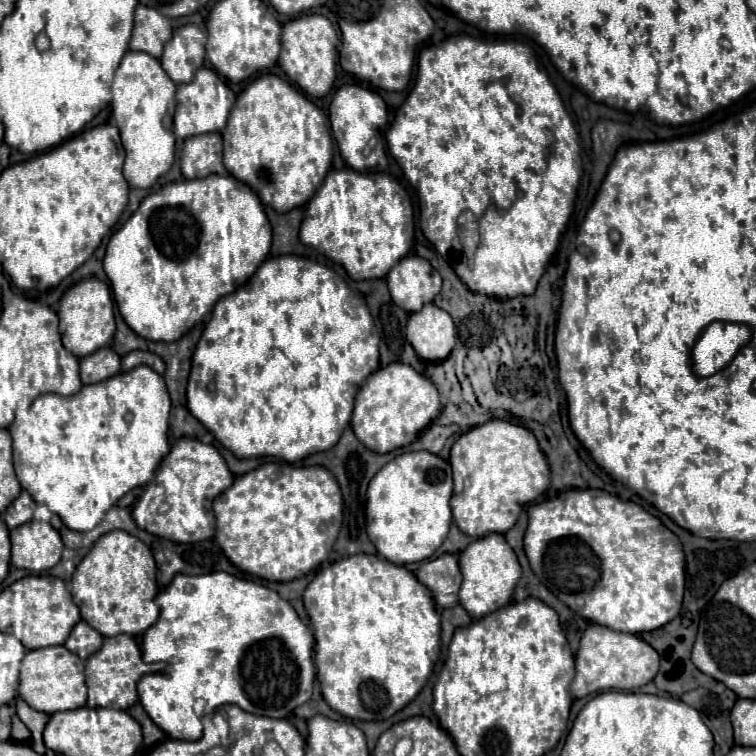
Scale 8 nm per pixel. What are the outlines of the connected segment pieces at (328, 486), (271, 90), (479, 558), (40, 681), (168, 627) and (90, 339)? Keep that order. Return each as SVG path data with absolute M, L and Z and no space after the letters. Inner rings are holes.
M269 462L235 476L235 482L215 498L213 512L217 518L215 540L239 570L271 582L289 582L307 576L331 554L343 520L343 498L335 476L323 466Z
M263 74L247 84L247 88L236 98L221 136L223 164L229 174L239 178L241 182L247 182L247 186L251 186L251 190L259 194L259 200L273 206L277 212L287 212L295 206L307 204L307 200L311 198L311 194L315 194L331 168L333 142L330 129L327 128L326 114L311 100L307 100L297 86L275 74Z
M487 534L471 542L459 554L459 568L463 574L463 584L459 590L459 602L469 612L471 618L481 618L489 612L495 612L511 602L513 588L521 578L521 566L513 548L507 544L503 534Z
M47 646L29 650L21 662L19 676L19 696L35 710L53 714L59 710L75 710L85 706L87 702L87 686L85 686L85 662L71 654L65 646Z
M227 572L201 576L177 574L171 584L155 596L161 614L143 634L143 660L147 664L165 662L161 672L145 674L139 684L139 700L151 720L177 740L199 740L203 734L201 718L221 704L237 704L245 712L269 718L289 718L293 710L305 704L313 692L313 634L301 622L293 606L277 592L251 580Z
M87 278L77 282L63 294L57 314L59 314L59 332L63 336L63 346L77 358L83 358L95 352L97 348L111 344L115 334L115 318L113 318L111 292L105 282L97 278Z

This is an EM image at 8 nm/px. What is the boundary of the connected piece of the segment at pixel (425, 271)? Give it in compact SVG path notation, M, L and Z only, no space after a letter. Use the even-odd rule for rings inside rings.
M405 256L387 274L387 284L393 302L407 312L415 312L439 294L441 276L425 258Z

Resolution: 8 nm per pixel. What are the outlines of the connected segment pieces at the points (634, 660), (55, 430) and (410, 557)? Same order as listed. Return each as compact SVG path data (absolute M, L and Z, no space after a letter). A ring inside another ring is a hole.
M589 624L581 636L575 656L577 674L571 682L571 696L583 698L603 690L633 690L645 686L659 672L659 654L637 634L625 634L607 626Z
M137 366L129 372L121 372L121 374L115 374L115 378L107 378L107 382L97 382L97 384L91 384L91 386L83 386L81 392L77 396L71 396L71 398L63 398L63 396L57 396L57 394L41 394L33 400L31 408L27 412L17 412L15 414L15 420L13 424L9 426L9 432L13 436L13 462L15 462L15 473L23 490L27 490L31 494L31 498L35 498L37 504L47 504L51 512L59 514L61 520L65 522L67 528L71 530L79 530L79 532L85 532L85 530L91 530L99 524L99 520L103 518L103 514L113 506L117 504L117 500L127 494L129 490L133 490L135 486L145 486L151 482L161 458L169 452L169 440L167 440L167 418L169 418L169 410L171 410L171 400L169 400L169 394L167 394L167 386L165 386L165 380L155 372L151 370L149 366Z
M407 452L385 464L367 488L367 534L377 552L399 566L429 558L447 538L451 492L451 466L437 454Z

